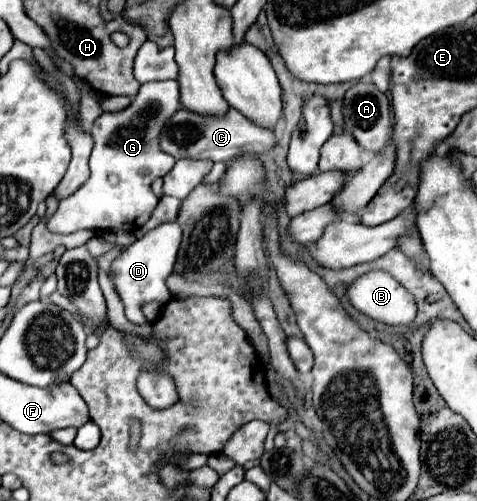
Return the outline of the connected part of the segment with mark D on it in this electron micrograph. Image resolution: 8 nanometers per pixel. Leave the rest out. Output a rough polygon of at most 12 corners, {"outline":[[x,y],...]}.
{"outline":[[162,223],[112,263],[130,323],[150,325],[140,307],[170,301],[164,281],[182,231]]}

